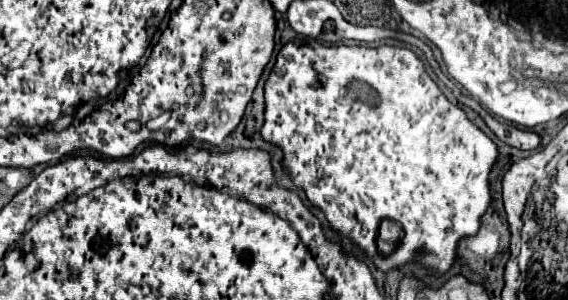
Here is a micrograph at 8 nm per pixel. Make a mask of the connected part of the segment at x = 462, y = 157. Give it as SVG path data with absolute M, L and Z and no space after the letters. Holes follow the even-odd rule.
M301 38L287 42L279 50L265 82L265 122L261 136L265 142L281 148L287 176L307 194L307 200L315 208L325 212L331 230L357 244L377 270L389 274L413 262L417 250L423 248L423 268L435 276L443 276L459 258L459 240L481 228L481 216L491 204L489 174L499 158L499 150L471 122L471 112L463 112L458 101L451 104L427 76L429 70L433 71L423 50L387 46L388 43L390 40L384 39L369 46L323 46L319 42L307 44ZM351 80L367 82L379 94L379 102L365 104L355 100L349 90ZM382 220L401 224L404 231L395 252L387 258L377 249L377 224Z

